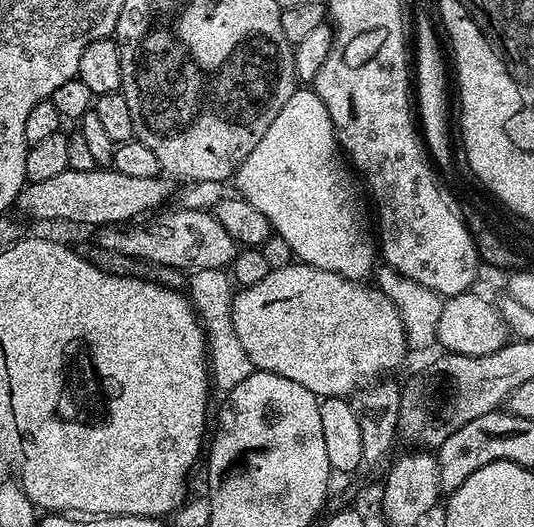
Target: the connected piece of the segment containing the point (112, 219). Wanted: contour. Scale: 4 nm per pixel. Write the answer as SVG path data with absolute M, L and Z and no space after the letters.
M95 167L88 171L68 168L53 179L44 179L40 183L31 181L23 185L16 209L34 221L71 221L74 225L93 227L130 223L151 211L161 210L174 193L173 184L175 182L166 175L143 179L120 175L120 171L113 167Z

